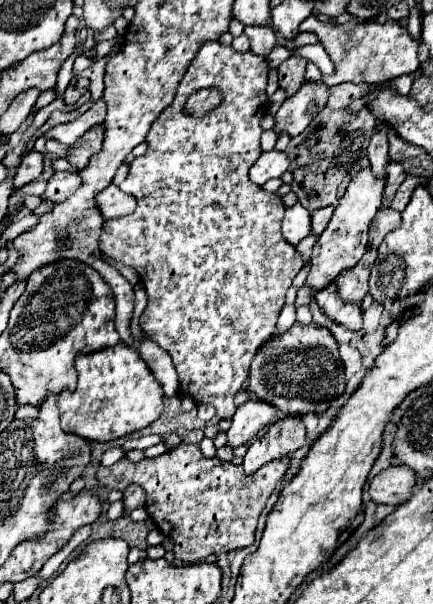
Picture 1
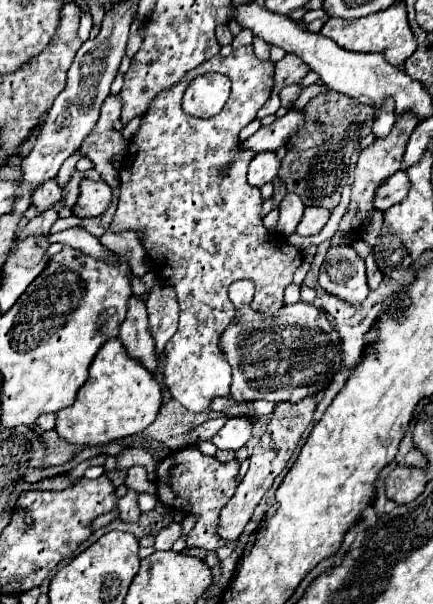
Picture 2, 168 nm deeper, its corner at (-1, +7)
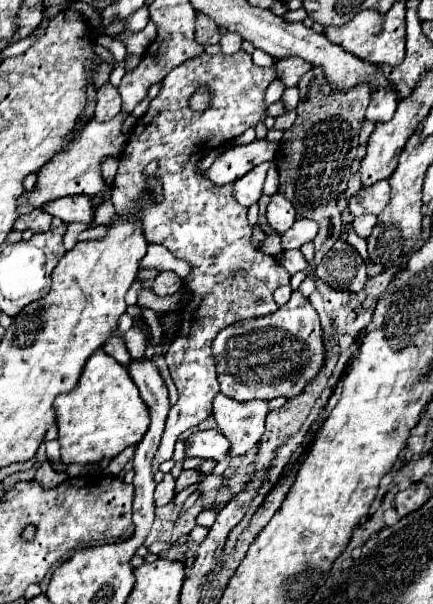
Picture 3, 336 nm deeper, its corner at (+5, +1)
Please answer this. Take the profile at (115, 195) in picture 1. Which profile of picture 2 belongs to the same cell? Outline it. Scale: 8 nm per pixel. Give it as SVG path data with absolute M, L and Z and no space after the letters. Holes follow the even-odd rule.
M82 180L80 182L80 196L74 204L74 216L78 218L94 218L100 216L112 200L112 190L106 182L98 180Z

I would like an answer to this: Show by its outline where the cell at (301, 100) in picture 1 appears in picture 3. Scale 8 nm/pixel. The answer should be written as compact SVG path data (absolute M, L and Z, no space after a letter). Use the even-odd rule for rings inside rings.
M256 138L250 144L230 146L222 156L214 160L214 164L204 172L210 182L216 186L224 186L242 178L248 170L262 162L272 162L278 150L278 142L270 142L268 138Z

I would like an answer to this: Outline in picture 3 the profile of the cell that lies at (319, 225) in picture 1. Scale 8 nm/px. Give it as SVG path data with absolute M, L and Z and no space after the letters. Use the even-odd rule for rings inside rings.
M298 218L298 220L292 224L292 228L282 234L282 248L284 248L284 250L300 248L302 244L314 240L316 234L318 234L318 224L316 224L314 220Z

